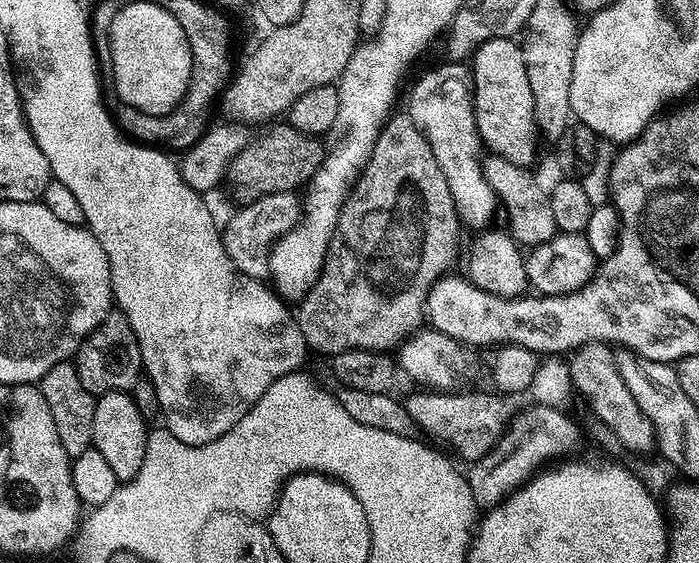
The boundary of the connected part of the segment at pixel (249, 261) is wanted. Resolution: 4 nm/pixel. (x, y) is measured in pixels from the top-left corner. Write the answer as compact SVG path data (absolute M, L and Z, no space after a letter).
M283 192L253 200L240 206L229 218L228 225L223 225L224 249L226 254L230 254L230 262L234 262L239 272L255 280L269 279L268 260L271 258L273 245L301 223L302 208L300 210L298 197L296 192Z

